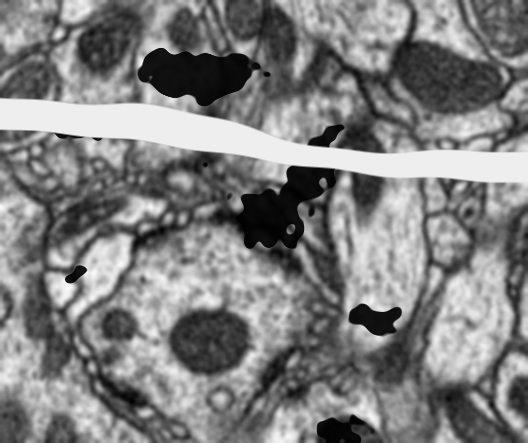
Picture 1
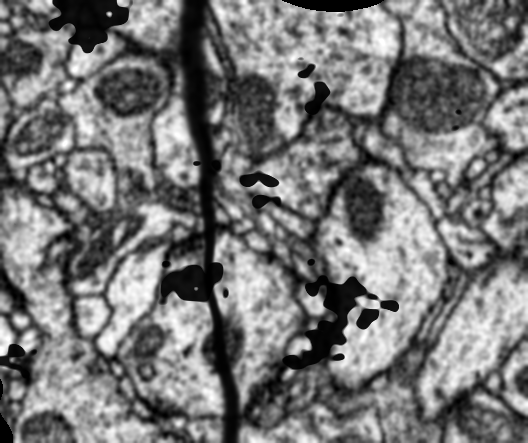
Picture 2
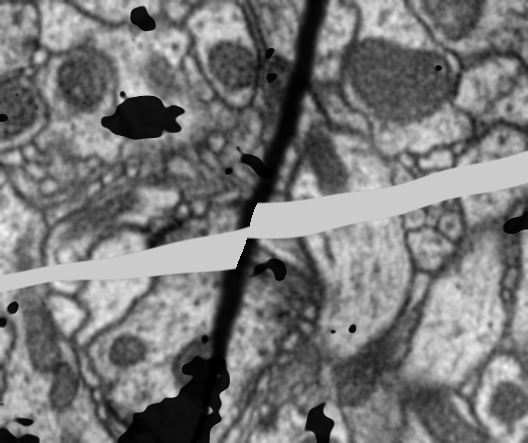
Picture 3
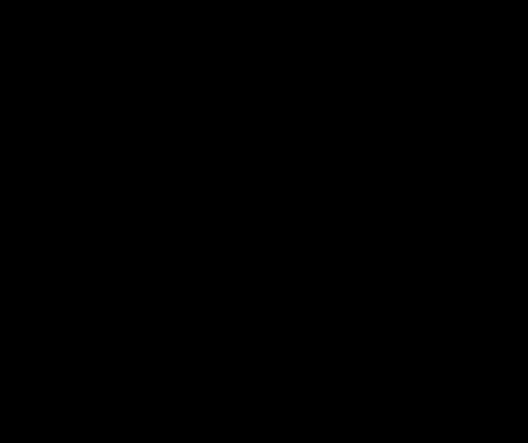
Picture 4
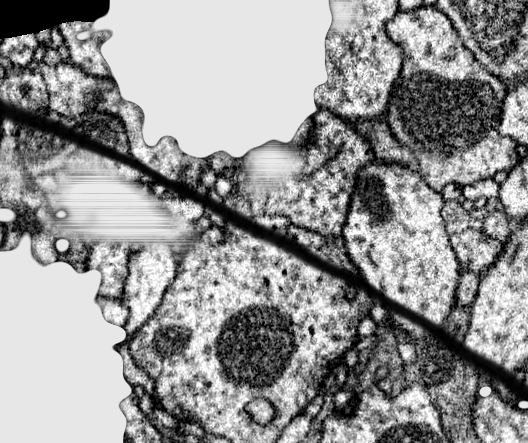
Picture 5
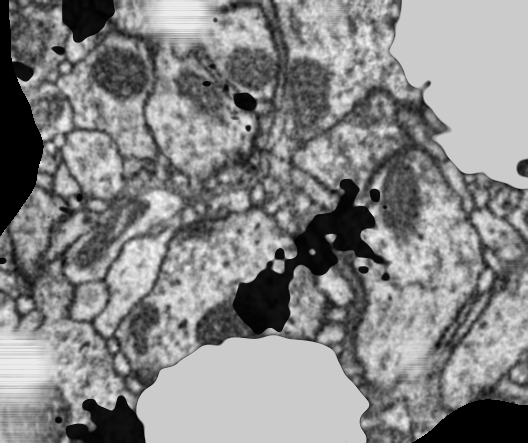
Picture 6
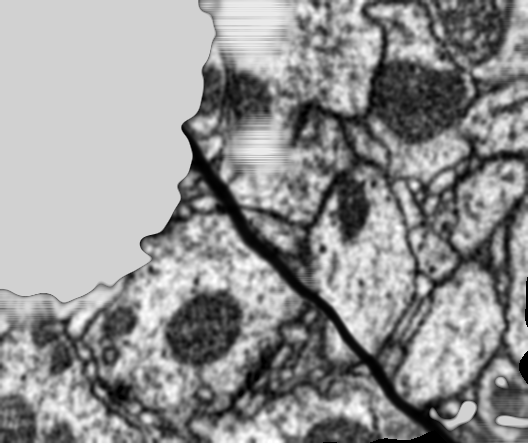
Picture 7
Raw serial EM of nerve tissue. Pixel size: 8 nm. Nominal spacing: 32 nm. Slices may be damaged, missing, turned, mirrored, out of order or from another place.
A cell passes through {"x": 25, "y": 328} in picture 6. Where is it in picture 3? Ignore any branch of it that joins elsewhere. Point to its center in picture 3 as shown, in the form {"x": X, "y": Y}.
{"x": 3, "y": 340}

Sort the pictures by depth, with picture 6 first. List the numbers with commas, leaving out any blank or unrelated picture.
6, 2, 7, 1, 3, 5

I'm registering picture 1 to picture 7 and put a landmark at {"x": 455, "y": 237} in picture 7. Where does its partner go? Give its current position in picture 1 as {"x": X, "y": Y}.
{"x": 476, "y": 224}

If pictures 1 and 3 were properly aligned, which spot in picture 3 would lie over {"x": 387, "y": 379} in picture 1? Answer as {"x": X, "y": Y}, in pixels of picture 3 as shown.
{"x": 353, "y": 392}

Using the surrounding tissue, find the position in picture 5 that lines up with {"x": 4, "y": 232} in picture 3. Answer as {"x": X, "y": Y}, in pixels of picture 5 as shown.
{"x": 44, "y": 255}

